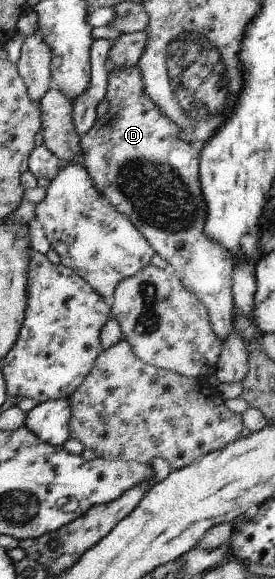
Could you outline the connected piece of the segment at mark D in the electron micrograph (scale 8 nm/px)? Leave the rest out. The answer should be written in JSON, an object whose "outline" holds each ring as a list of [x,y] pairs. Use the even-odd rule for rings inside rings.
{"outline":[[[138,65],[132,68],[116,68],[116,70],[109,71],[107,91],[105,99],[108,101],[108,112],[102,117],[97,117],[94,126],[86,134],[79,136],[79,141],[82,149],[82,156],[85,158],[84,165],[88,174],[91,176],[92,183],[104,194],[106,198],[115,206],[118,212],[125,214],[128,220],[136,227],[136,230],[140,231],[140,234],[146,238],[150,243],[150,246],[156,251],[156,254],[163,260],[166,260],[168,266],[173,269],[173,272],[177,275],[178,280],[182,282],[184,288],[189,290],[192,294],[195,294],[208,309],[210,315],[210,322],[212,323],[212,330],[216,334],[216,338],[220,338],[222,342],[228,338],[228,334],[235,328],[233,327],[233,296],[232,296],[232,280],[234,270],[234,258],[232,254],[228,252],[223,246],[220,246],[218,242],[212,242],[210,238],[204,234],[204,224],[206,224],[206,202],[202,196],[202,189],[199,179],[199,150],[196,150],[194,146],[190,146],[188,142],[184,142],[180,138],[182,130],[180,126],[176,126],[168,116],[160,114],[160,110],[156,110],[156,104],[152,102],[152,98],[148,98],[144,94],[144,84],[142,84],[142,74],[140,74],[140,68]]]}

